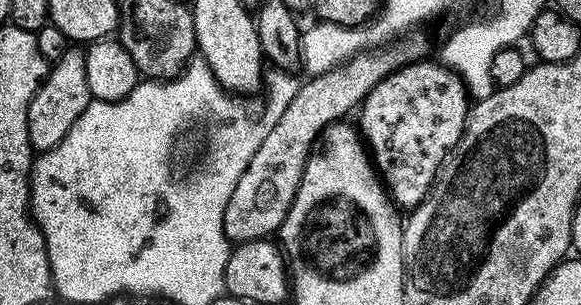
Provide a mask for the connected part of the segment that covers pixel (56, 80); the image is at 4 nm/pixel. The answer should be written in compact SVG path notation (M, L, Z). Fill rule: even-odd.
M72 47L64 55L64 59L55 61L49 66L45 81L28 107L30 148L38 153L46 153L54 149L60 143L60 139L64 139L64 135L72 131L72 123L76 123L76 119L84 115L91 100L85 52L81 48Z

